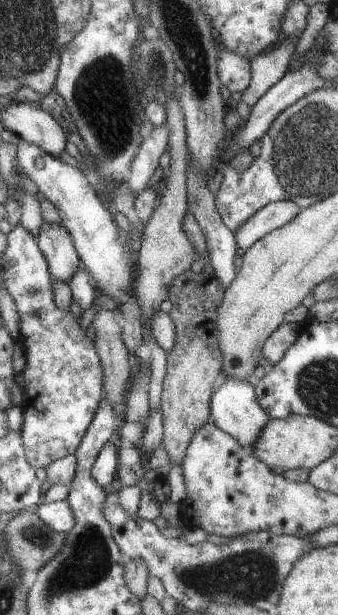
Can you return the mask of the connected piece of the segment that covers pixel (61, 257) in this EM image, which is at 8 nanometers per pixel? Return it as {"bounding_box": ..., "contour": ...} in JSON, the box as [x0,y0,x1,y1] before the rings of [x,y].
{"bounding_box":[36,221,81,283],"contour":[[[42,221],[36,238],[39,251],[46,259],[52,280],[67,283],[74,275],[74,271],[81,266],[68,231],[59,223],[50,225]]]}

